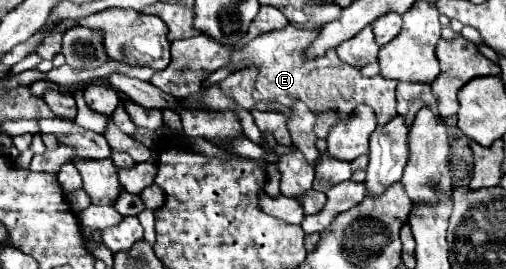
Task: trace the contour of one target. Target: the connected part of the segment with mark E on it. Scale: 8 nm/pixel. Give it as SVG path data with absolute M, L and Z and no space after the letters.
M281 28L263 36L257 36L241 50L231 52L229 66L233 72L243 68L257 68L257 78L253 84L253 98L255 100L273 100L287 108L291 108L297 100L305 102L305 106L317 116L315 134L317 138L325 140L329 130L339 122L345 120L357 104L367 104L373 108L377 116L377 124L383 126L391 118L397 116L397 102L395 102L395 80L383 80L381 76L363 78L357 68L343 64L335 50L327 52L327 56L319 60L303 60L303 52L315 40L319 32L303 32L297 28Z

